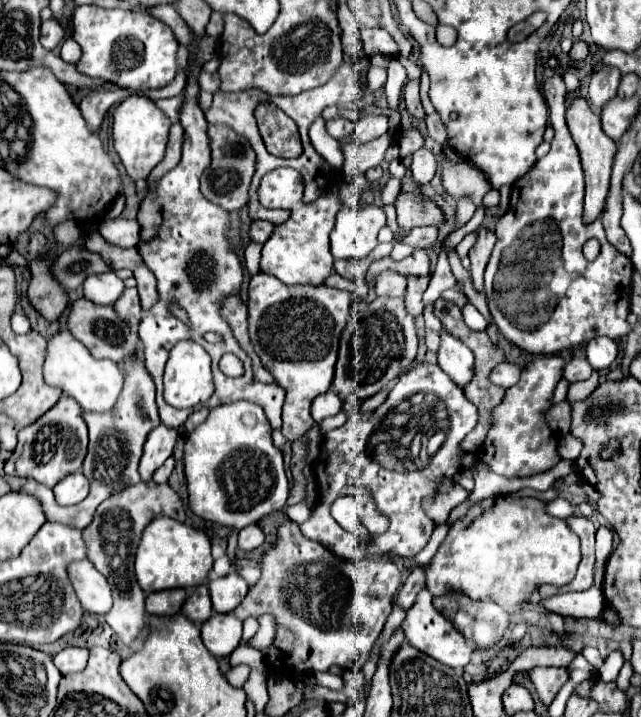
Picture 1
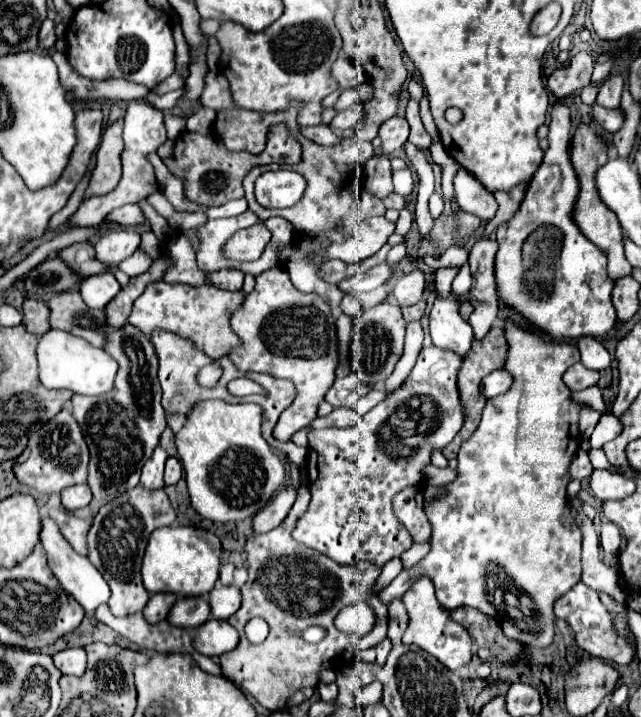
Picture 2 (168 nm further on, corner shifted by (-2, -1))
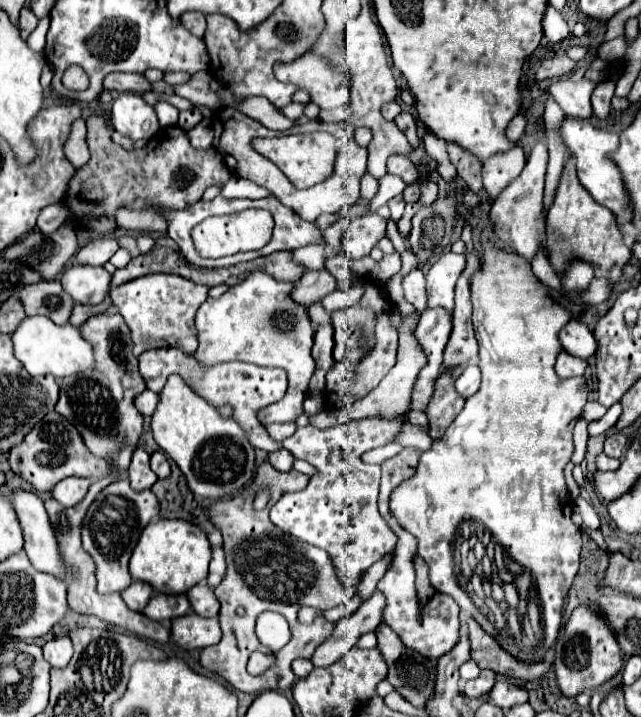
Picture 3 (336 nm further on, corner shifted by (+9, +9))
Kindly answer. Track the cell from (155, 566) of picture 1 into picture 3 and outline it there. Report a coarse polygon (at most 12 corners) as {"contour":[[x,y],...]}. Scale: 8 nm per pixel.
{"contour":[[155,519],[129,573],[159,593],[207,577],[211,545],[197,525]]}

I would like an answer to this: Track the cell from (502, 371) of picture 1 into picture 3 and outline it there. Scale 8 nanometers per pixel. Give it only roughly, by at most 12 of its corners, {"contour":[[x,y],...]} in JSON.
{"contour":[[467,365],[455,387],[465,399],[481,387],[481,369]]}

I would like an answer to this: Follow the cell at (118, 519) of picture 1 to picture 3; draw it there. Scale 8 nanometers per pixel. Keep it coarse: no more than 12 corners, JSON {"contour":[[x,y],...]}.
{"contour":[[105,487],[81,525],[97,591],[121,593],[141,529],[159,515],[151,489]]}

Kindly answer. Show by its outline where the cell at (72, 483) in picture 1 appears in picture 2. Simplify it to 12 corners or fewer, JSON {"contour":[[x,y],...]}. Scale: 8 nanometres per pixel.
{"contour":[[86,483],[62,491],[62,505],[70,511],[92,501]]}

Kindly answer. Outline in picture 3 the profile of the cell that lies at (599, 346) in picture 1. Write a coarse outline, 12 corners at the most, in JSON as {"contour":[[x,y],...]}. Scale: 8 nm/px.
{"contour":[[571,319],[561,329],[563,349],[579,359],[597,351],[593,333]]}

